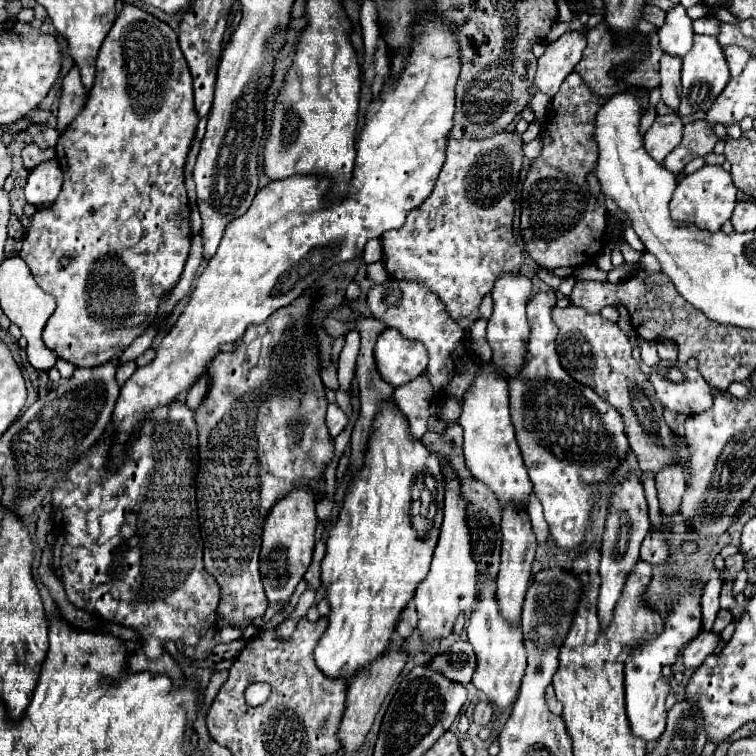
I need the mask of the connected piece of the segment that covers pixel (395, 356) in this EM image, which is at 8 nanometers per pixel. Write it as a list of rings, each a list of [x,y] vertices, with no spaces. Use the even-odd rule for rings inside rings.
[[[394,327],[378,337],[374,355],[380,375],[394,387],[416,379],[428,365],[426,347],[420,341],[406,339]]]

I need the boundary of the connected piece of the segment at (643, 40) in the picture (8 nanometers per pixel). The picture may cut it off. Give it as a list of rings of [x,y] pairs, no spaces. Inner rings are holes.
[[[600,21],[594,29],[586,33],[588,45],[584,49],[584,55],[580,63],[576,65],[574,71],[578,71],[586,85],[598,93],[598,95],[614,95],[618,91],[624,91],[628,87],[644,87],[644,89],[654,89],[660,85],[658,77],[658,61],[664,55],[660,45],[658,45],[658,31],[644,33],[644,35],[634,35],[632,45],[624,47],[616,43],[616,35],[610,31],[606,21]]]

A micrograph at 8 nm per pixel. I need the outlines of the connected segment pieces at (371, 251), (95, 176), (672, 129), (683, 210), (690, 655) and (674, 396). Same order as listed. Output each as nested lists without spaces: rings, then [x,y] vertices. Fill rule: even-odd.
[[[378,239],[368,241],[362,257],[364,257],[366,263],[376,263],[376,261],[380,261],[380,259],[382,259],[382,245],[380,245],[380,241],[378,241]]]
[[[126,5],[100,47],[98,61],[96,61],[96,83],[88,93],[88,101],[86,101],[84,109],[68,125],[68,129],[58,137],[56,159],[64,171],[64,187],[62,187],[58,199],[50,207],[38,207],[36,213],[30,217],[26,237],[24,237],[22,249],[18,253],[26,261],[26,265],[30,267],[40,289],[54,295],[54,299],[56,299],[56,311],[46,321],[42,339],[44,339],[46,347],[50,347],[60,359],[70,361],[76,367],[96,367],[96,365],[106,363],[112,357],[120,355],[122,347],[128,347],[138,335],[142,335],[150,327],[150,323],[156,319],[156,311],[158,311],[160,301],[180,279],[186,257],[188,257],[188,249],[190,249],[190,237],[192,237],[190,225],[188,225],[190,205],[188,205],[188,195],[184,189],[184,163],[186,163],[188,149],[190,149],[194,135],[196,135],[196,125],[198,125],[198,115],[194,111],[192,75],[190,75],[186,59],[180,51],[178,35],[166,23],[158,21],[156,17],[144,13],[138,7]],[[64,257],[70,259],[68,265],[60,263]]]
[[[676,113],[670,115],[658,115],[652,127],[644,135],[646,153],[654,157],[654,161],[662,163],[666,155],[680,143],[682,139],[682,119]]]
[[[704,165],[702,169],[686,175],[682,183],[678,183],[672,199],[670,199],[670,215],[674,221],[692,223],[706,231],[720,231],[720,227],[732,217],[736,205],[736,193],[732,175],[720,165]]]
[[[704,629],[696,639],[692,639],[692,641],[686,645],[686,649],[684,649],[684,653],[682,653],[684,667],[688,667],[688,669],[700,667],[700,665],[704,663],[704,659],[706,659],[710,653],[714,653],[718,641],[720,641],[720,633],[714,633],[712,629],[710,629],[710,631]]]
[[[660,361],[650,375],[650,383],[664,407],[692,415],[712,407],[712,391],[698,369],[690,369],[680,361]]]

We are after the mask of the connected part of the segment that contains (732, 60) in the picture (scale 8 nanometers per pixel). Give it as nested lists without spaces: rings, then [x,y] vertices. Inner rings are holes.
[[[724,47],[724,55],[726,55],[726,61],[728,61],[728,67],[730,67],[730,75],[736,77],[742,73],[742,67],[746,65],[746,61],[750,59],[750,53],[742,47]]]

